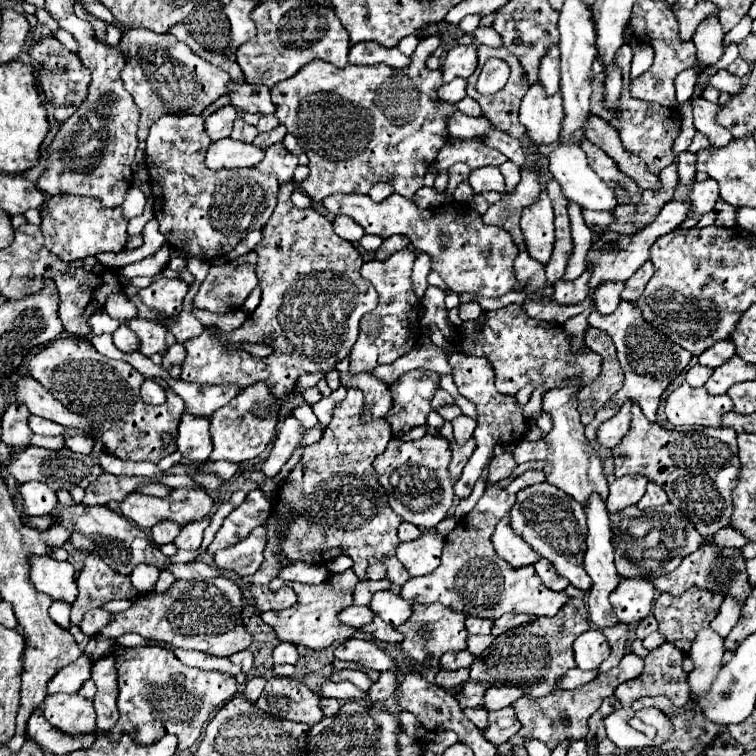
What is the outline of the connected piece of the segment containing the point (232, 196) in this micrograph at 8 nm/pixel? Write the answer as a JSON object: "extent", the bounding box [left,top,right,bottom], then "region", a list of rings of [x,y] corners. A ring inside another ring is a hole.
{"extent":[145,116,279,262],"region":[[[161,116],[151,124],[149,136],[145,140],[145,168],[149,172],[149,184],[153,192],[153,214],[159,222],[159,232],[167,238],[171,246],[185,252],[185,258],[199,258],[209,262],[213,258],[223,258],[231,252],[251,230],[259,230],[267,224],[275,204],[279,182],[273,174],[257,172],[255,168],[239,170],[209,170],[205,166],[205,154],[211,144],[201,116]]]}

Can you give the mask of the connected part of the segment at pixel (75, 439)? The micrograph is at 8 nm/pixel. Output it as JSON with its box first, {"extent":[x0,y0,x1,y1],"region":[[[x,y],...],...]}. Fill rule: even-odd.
{"extent":[65,436,95,454],"region":[[[69,436],[69,438],[65,438],[65,444],[67,444],[67,448],[69,448],[69,450],[73,450],[73,452],[91,454],[95,440],[85,438],[85,436]]]}

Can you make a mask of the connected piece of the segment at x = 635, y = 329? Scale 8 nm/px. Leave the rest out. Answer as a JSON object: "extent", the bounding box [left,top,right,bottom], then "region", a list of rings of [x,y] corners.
{"extent":[585,300,691,444],"region":[[[621,300],[621,304],[617,306],[617,310],[609,316],[601,316],[597,310],[589,314],[589,324],[595,328],[601,328],[605,332],[609,332],[611,340],[615,342],[617,348],[617,358],[621,362],[621,368],[625,372],[625,384],[623,388],[595,414],[593,422],[589,426],[585,426],[585,436],[591,444],[595,444],[597,440],[597,428],[601,422],[613,418],[621,404],[625,400],[637,402],[643,410],[647,410],[647,420],[655,422],[655,414],[657,414],[657,406],[659,406],[659,398],[663,394],[663,390],[677,378],[677,374],[689,364],[691,360],[691,352],[679,348],[677,344],[673,344],[667,336],[663,336],[659,330],[655,330],[651,324],[647,324],[647,320],[643,320],[643,314],[639,312],[639,306],[627,300]]]}

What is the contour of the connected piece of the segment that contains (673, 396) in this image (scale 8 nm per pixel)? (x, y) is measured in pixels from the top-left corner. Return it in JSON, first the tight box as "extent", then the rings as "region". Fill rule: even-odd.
{"extent":[665,384,733,428],"region":[[[681,384],[667,396],[665,416],[673,426],[679,428],[719,428],[721,416],[731,408],[733,402],[727,394],[711,396],[705,388],[691,388],[689,384]]]}

